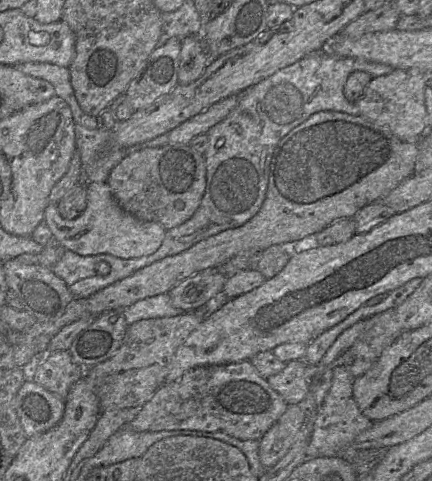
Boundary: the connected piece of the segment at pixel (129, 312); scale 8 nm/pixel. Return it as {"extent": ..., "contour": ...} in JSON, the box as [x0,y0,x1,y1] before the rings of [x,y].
{"extent":[122,292,186,325],"contour":[[[169,292],[143,298],[122,310],[129,325],[143,319],[171,317],[186,312],[172,305]]]}

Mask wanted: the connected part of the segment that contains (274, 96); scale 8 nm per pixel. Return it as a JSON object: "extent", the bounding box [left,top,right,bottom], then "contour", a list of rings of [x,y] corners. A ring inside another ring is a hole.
{"extent":[51,50,394,298],"contour":[[[323,50],[311,53],[250,86],[239,93],[238,103],[229,115],[207,132],[210,140],[204,153],[207,186],[199,207],[187,221],[166,229],[157,251],[139,258],[120,258],[110,254],[83,256],[64,250],[60,260],[51,268],[52,272],[66,283],[75,298],[86,298],[154,262],[187,250],[203,239],[246,223],[259,212],[265,201],[271,160],[281,139],[319,111],[336,110],[361,115],[358,101],[348,96],[352,73],[365,71],[382,76],[394,70],[386,64],[339,57]],[[100,261],[110,266],[105,276],[95,275],[95,266]]]}

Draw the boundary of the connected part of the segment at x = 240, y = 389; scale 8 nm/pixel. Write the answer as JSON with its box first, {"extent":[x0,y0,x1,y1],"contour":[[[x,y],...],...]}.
{"extent":[126,360,288,440],"contour":[[[250,360],[199,366],[160,387],[126,426],[137,432],[189,430],[223,432],[239,440],[261,440],[288,403]]]}

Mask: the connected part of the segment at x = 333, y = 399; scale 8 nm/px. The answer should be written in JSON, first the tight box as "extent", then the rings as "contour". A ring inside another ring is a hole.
{"extent":[306,365,376,458],"contour":[[[338,365],[332,369],[331,386],[313,423],[309,445],[306,450],[307,458],[337,456],[345,447],[354,445],[356,437],[376,422],[362,413],[354,399],[353,383],[357,377],[359,376],[350,373],[345,365]]]}

